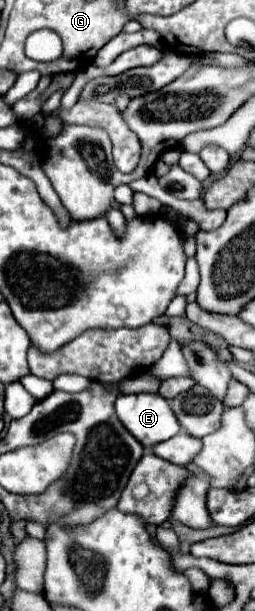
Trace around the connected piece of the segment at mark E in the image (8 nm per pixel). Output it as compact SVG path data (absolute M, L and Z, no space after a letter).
M157 393L119 395L115 401L115 411L123 427L145 449L167 441L181 431L169 401Z

